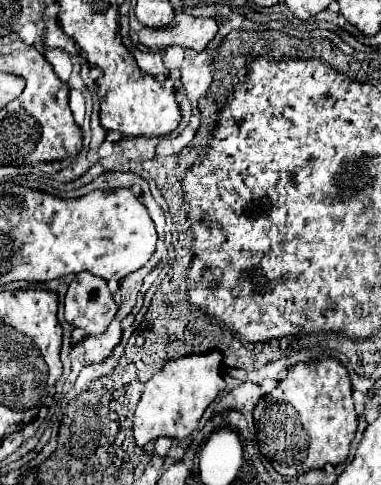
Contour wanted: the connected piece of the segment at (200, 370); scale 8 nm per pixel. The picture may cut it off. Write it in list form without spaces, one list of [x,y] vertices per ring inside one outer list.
[[[219,351],[179,357],[165,365],[165,371],[153,375],[153,387],[143,389],[139,405],[133,415],[133,431],[139,447],[159,437],[185,439],[191,435],[205,409],[225,389],[223,381],[223,355]]]

